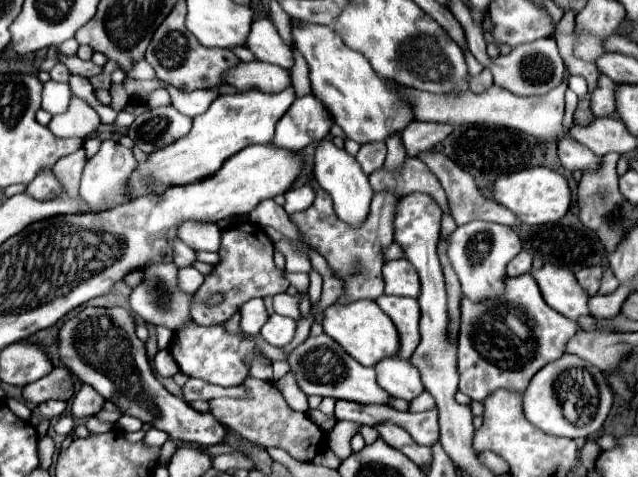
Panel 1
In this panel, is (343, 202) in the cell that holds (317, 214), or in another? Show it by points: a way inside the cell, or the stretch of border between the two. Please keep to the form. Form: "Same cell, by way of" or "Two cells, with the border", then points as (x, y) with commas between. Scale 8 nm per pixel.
Two cells, with the border (319, 183), (320, 187), (328, 193), (329, 198), (332, 198), (337, 218), (341, 219), (341, 222), (347, 223), (347, 226), (355, 228)

